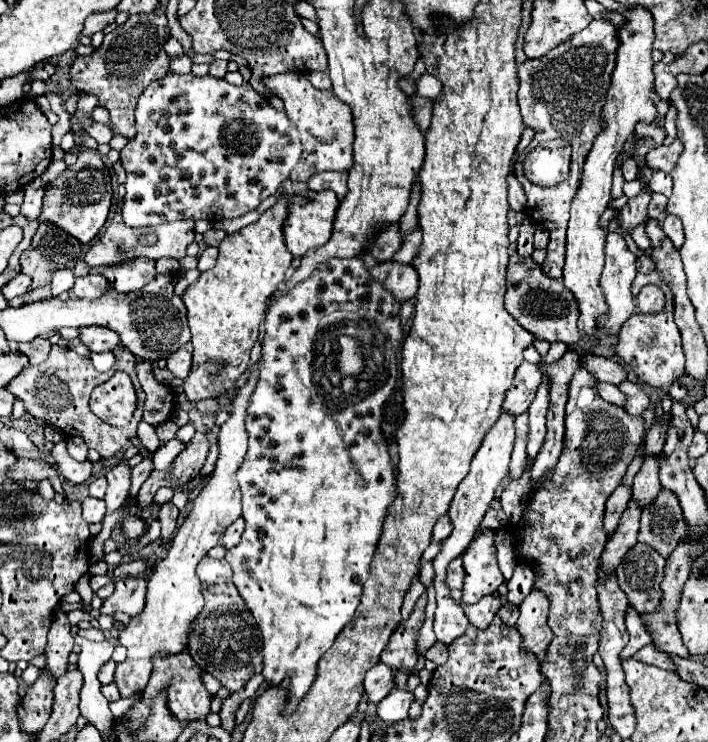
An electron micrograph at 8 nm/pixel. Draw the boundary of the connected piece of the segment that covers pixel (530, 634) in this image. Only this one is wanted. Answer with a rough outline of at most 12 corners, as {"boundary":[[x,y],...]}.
{"boundary":[[532,590],[518,618],[522,650],[546,660],[548,598]]}

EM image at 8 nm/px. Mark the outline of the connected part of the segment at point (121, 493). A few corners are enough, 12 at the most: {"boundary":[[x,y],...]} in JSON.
{"boundary":[[120,460],[106,474],[106,512],[112,514],[126,500],[130,466]]}

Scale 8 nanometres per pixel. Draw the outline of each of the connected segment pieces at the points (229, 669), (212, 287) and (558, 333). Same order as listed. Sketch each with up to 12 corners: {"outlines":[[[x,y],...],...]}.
{"outlines":[[[226,560],[196,574],[206,604],[192,622],[190,656],[240,690],[262,672],[256,620]],[[286,198],[220,242],[184,304],[188,400],[246,372],[292,262]],[[532,258],[508,264],[506,310],[546,342],[576,344],[578,304]]]}

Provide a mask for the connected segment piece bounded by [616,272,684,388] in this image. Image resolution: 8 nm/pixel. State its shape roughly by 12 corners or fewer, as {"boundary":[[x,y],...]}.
{"boundary":[[660,276],[666,304],[656,314],[636,314],[620,330],[616,356],[652,388],[668,388],[684,374],[672,292]]}

